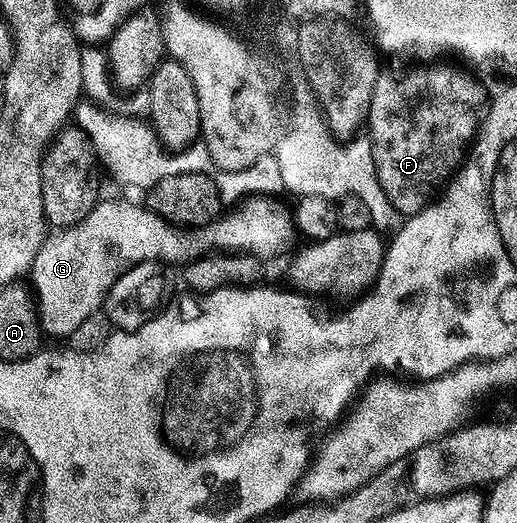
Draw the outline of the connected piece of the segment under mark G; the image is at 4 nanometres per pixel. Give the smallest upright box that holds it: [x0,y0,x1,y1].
[30,196,294,340]

